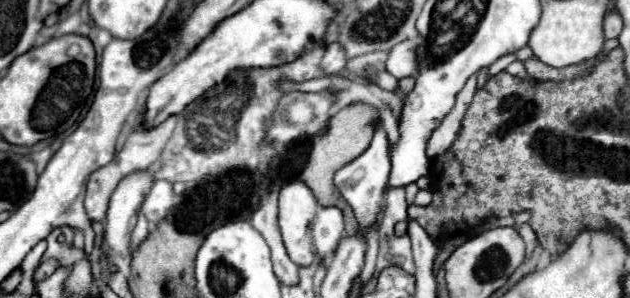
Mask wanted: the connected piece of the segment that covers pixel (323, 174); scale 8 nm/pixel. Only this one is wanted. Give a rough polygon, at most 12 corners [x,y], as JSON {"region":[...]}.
{"region":[[349,104],[313,138],[299,178],[361,230],[333,176],[371,144],[379,112]]}

